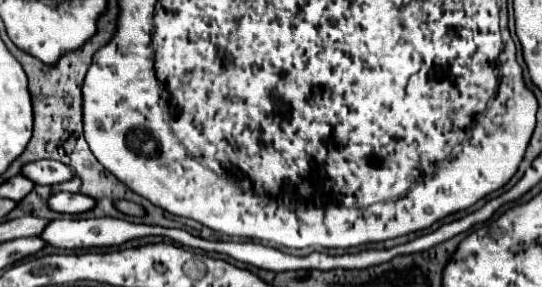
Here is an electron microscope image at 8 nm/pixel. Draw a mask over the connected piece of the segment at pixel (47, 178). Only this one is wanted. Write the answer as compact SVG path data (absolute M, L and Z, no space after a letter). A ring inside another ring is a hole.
M41 159L41 161L25 163L21 167L21 175L27 177L29 181L33 181L35 185L57 185L57 183L69 181L73 173L63 163Z

